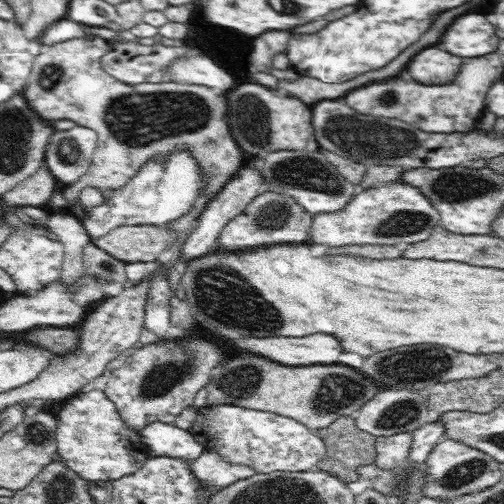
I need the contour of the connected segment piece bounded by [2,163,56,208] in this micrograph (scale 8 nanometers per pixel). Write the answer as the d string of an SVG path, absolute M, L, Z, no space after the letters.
M42 163L34 174L19 182L8 193L2 194L2 200L4 200L4 204L46 208L46 204L48 204L48 200L51 200L52 192L54 192L54 186L56 186L54 175L45 163Z

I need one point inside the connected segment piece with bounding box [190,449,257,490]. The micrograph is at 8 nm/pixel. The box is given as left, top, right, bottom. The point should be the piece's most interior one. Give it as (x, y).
(213, 471)

